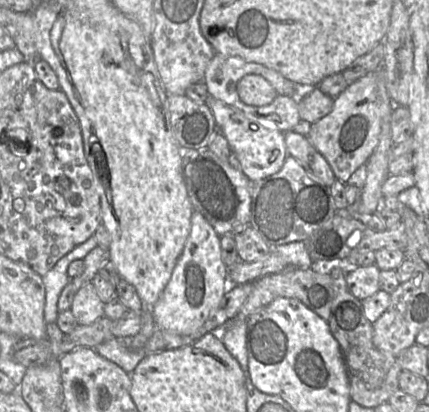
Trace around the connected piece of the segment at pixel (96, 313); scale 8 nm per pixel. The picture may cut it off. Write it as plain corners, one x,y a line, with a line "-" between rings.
91,282
84,284
75,294
70,311
79,326
91,324
104,316
104,304

